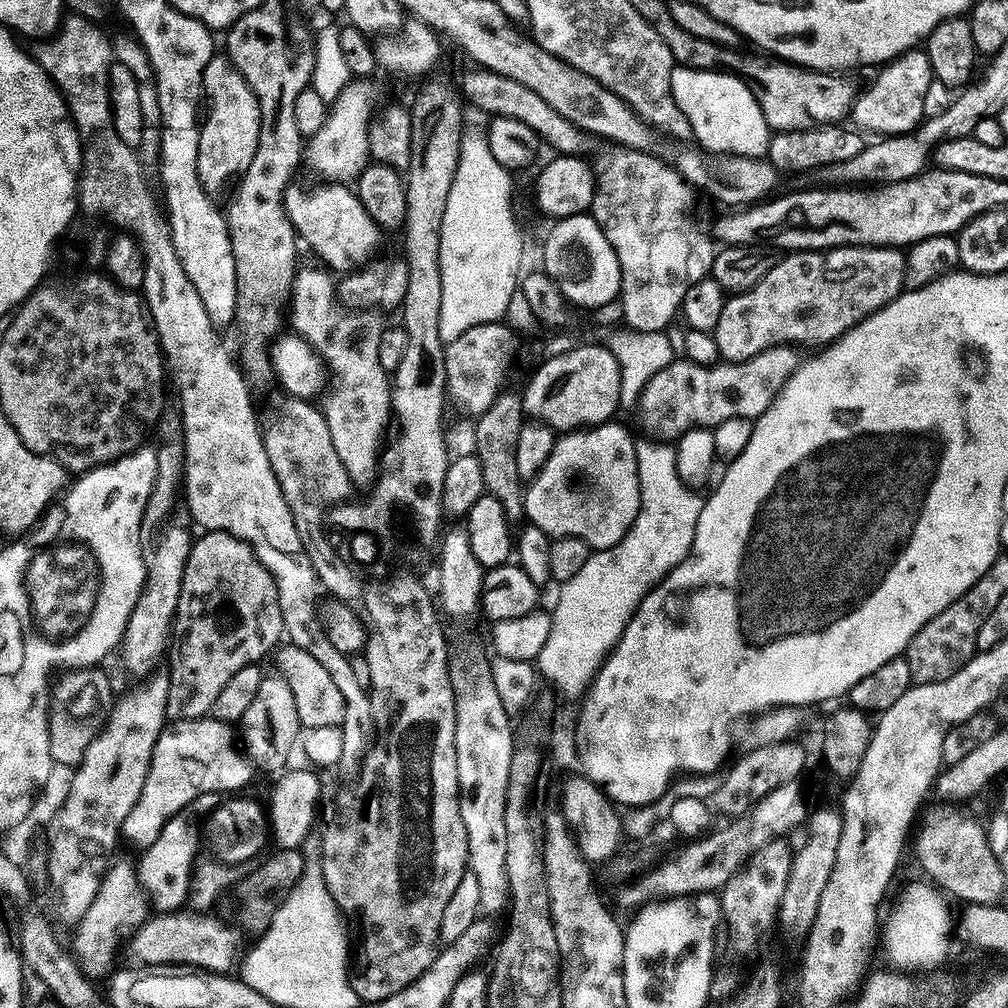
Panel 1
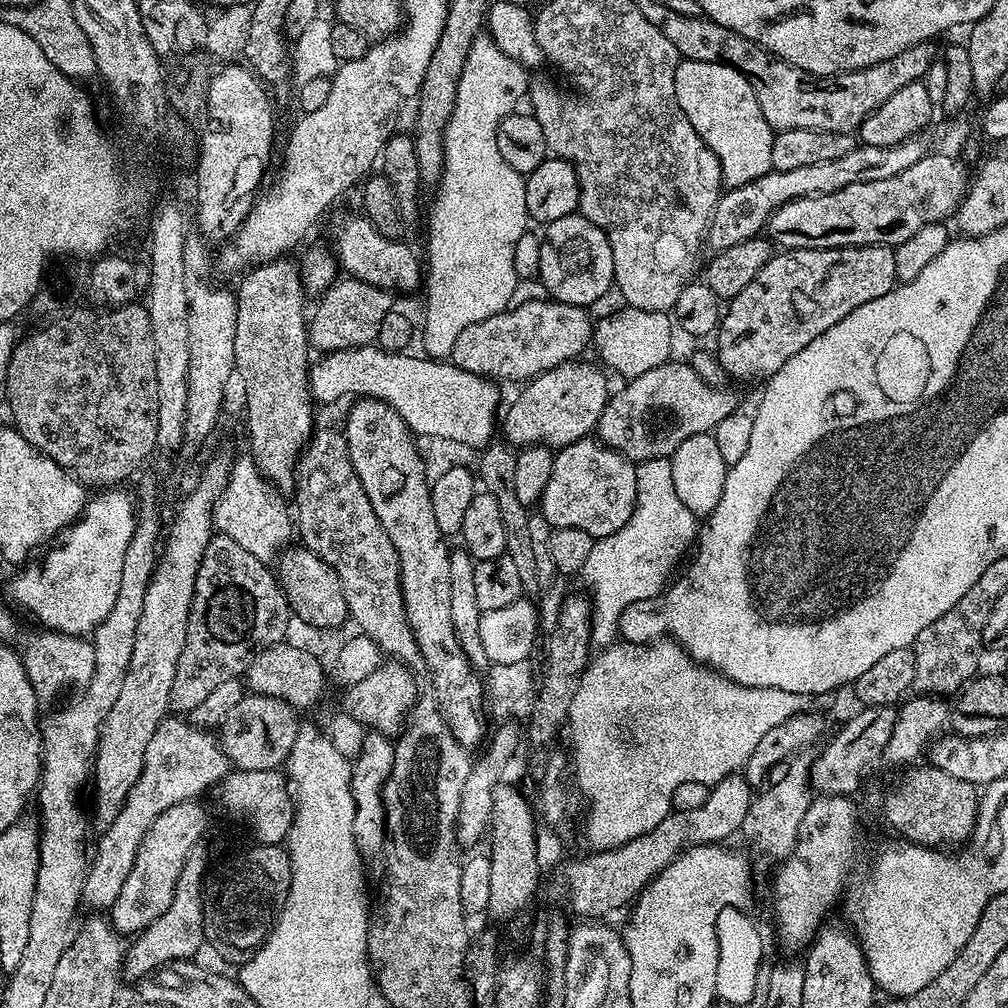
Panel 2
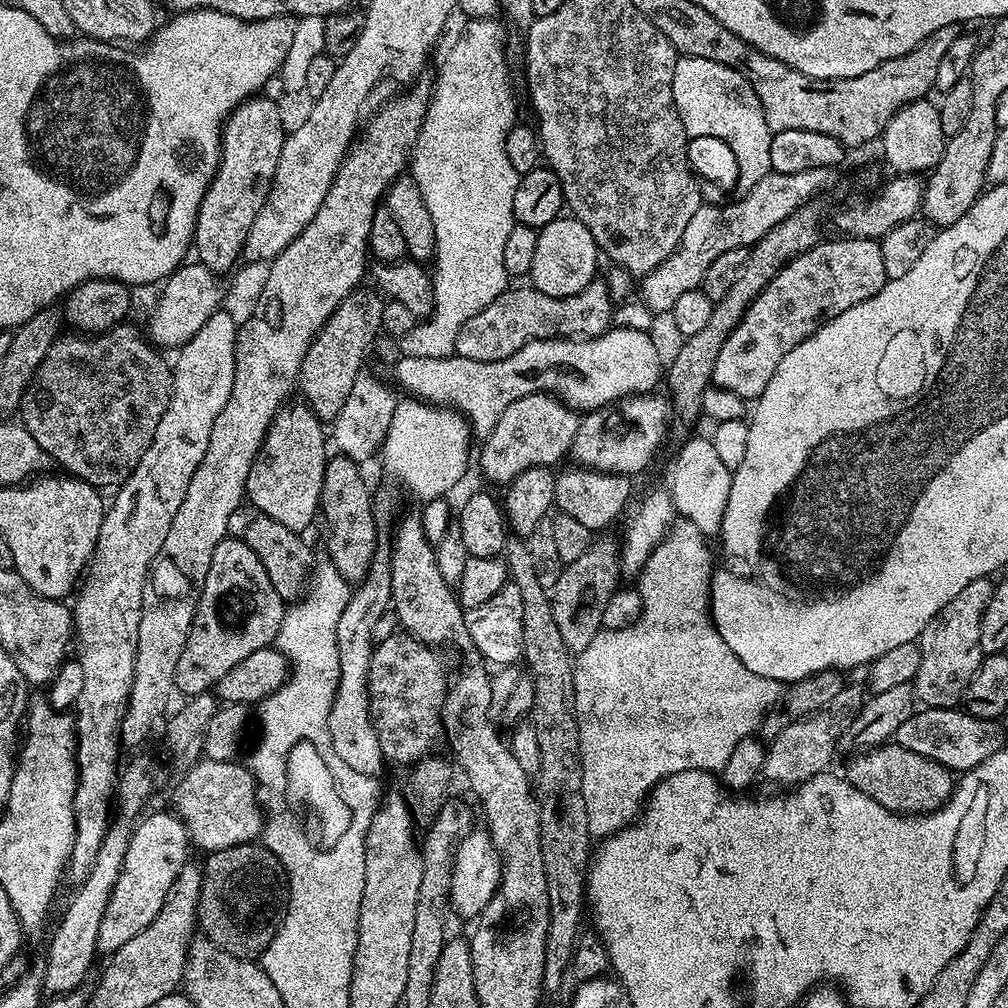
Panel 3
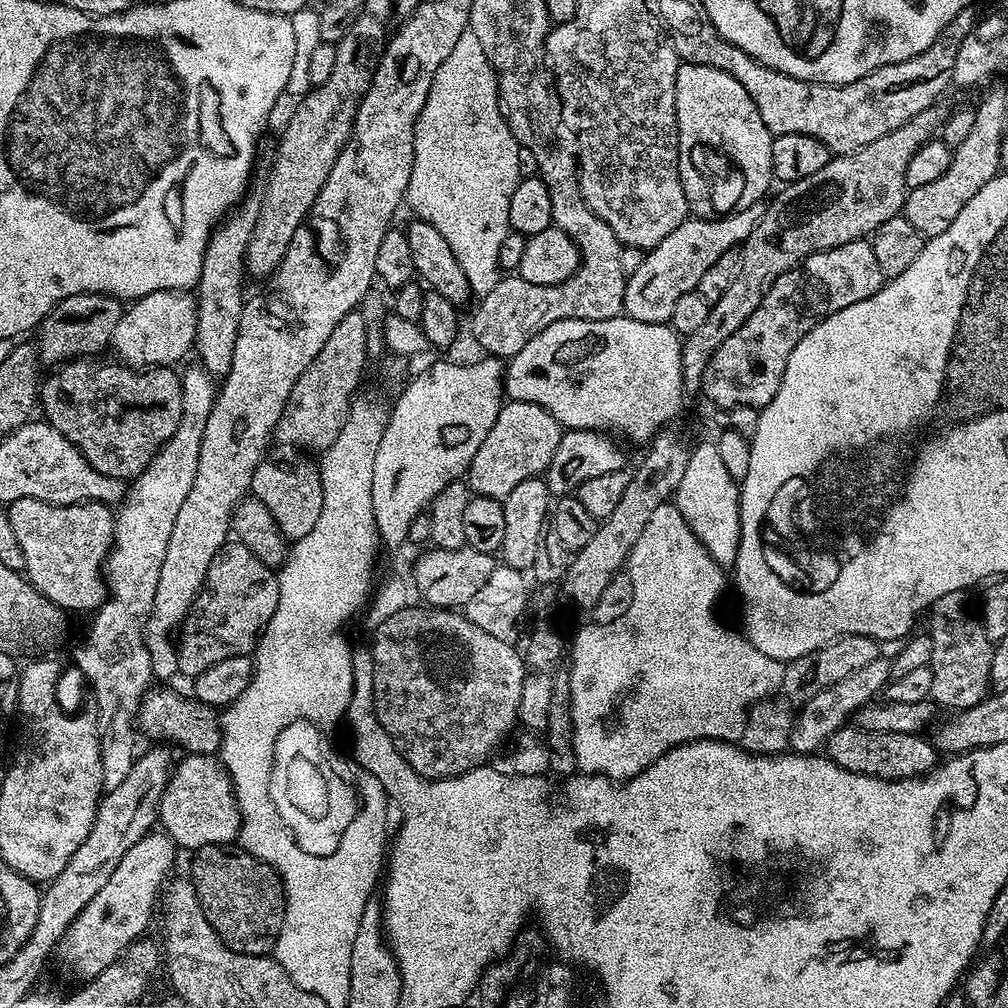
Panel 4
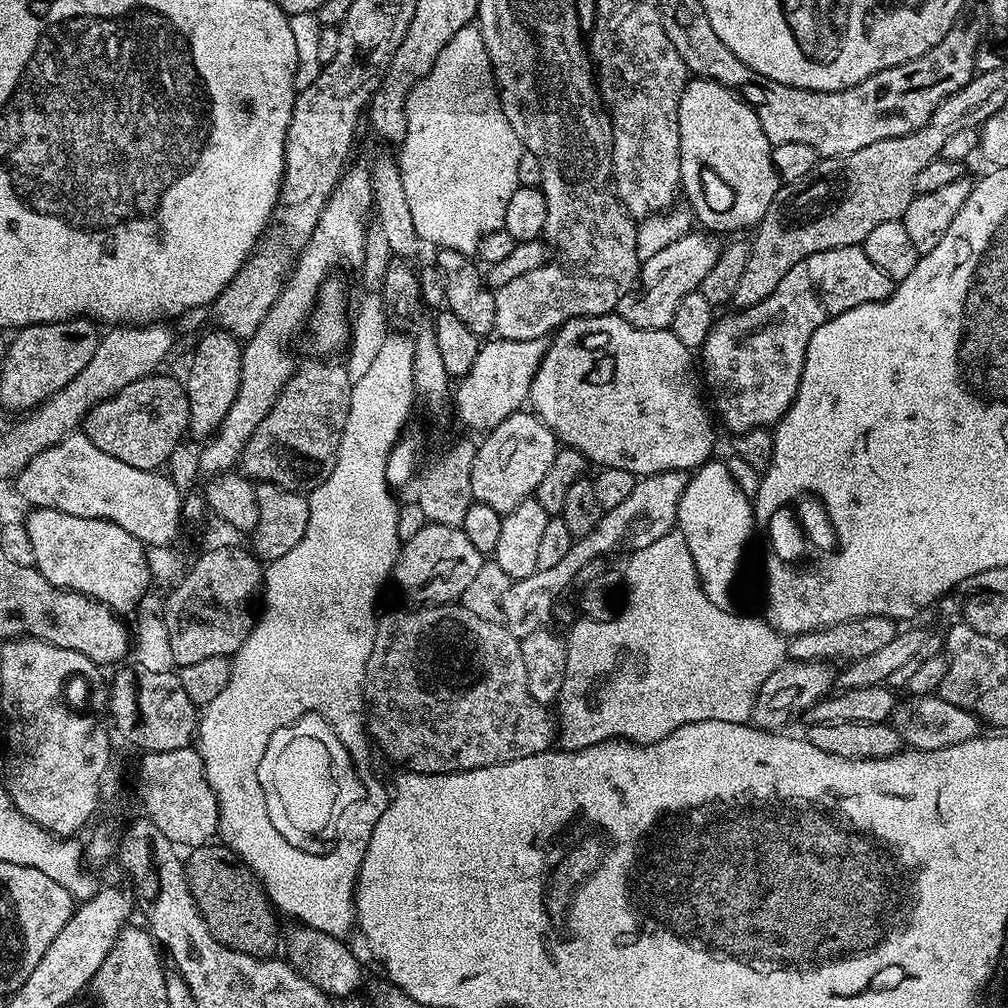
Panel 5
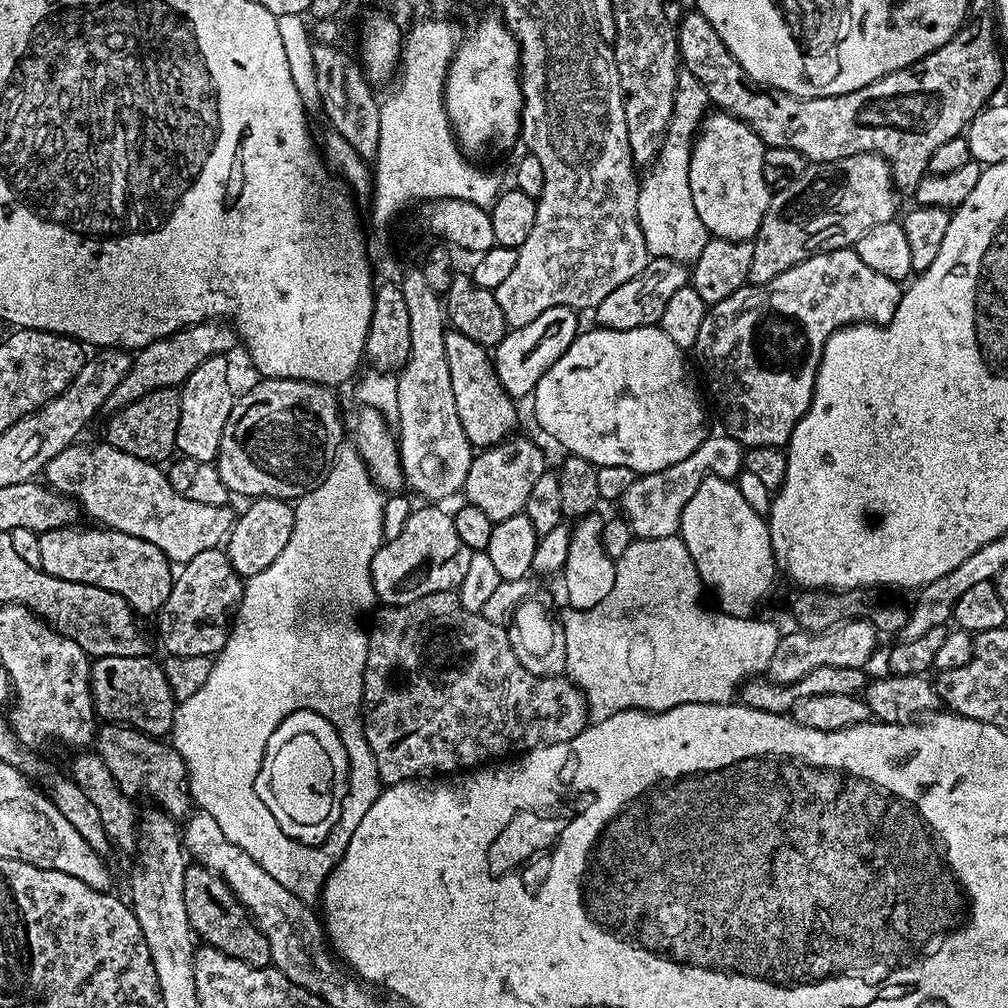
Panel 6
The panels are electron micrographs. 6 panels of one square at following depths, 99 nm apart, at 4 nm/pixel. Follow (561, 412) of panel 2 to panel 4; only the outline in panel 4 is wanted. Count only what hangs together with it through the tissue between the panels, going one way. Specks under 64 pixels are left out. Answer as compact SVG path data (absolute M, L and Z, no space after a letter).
M508 400L501 407L494 426L490 426L486 442L482 442L482 446L478 446L478 454L474 454L472 465L466 473L467 487L477 496L503 501L504 496L514 490L514 486L546 472L561 433L562 425L542 406Z

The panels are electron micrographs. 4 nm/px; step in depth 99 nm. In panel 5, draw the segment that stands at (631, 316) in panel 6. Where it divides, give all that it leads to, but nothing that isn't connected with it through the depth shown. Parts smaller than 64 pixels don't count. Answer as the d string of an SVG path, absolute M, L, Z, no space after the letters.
M693 230L678 238L678 242L670 242L666 250L654 254L654 258L644 262L636 287L620 299L615 315L624 317L624 320L635 328L667 329L672 323L678 302L682 302L686 294L699 289L702 278L706 278L710 266L714 266L714 262L720 257L721 245L715 244L711 235L699 231Z

